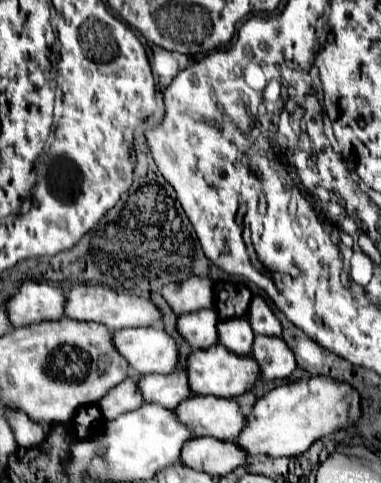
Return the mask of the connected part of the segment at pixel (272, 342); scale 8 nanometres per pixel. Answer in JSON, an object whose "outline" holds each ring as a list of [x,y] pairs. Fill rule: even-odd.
{"outline":[[[256,336],[250,356],[260,368],[260,382],[288,378],[296,368],[294,354],[282,338]]]}

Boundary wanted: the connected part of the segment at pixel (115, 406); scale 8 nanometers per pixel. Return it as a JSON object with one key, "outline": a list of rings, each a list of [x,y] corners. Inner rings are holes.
{"outline":[[[126,378],[118,386],[114,386],[102,400],[98,400],[98,408],[104,416],[104,420],[114,420],[124,412],[130,412],[134,408],[142,406],[142,396],[138,396],[138,388],[134,388],[134,380]]]}

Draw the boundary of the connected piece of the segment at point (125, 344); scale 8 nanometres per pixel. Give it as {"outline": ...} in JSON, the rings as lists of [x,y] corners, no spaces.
{"outline":[[[160,326],[116,330],[112,344],[136,374],[170,374],[178,362],[174,338]]]}

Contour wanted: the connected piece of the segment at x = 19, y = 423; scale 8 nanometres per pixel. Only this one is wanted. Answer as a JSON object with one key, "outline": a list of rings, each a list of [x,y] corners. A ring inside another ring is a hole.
{"outline":[[[18,412],[18,416],[6,416],[6,420],[16,436],[18,446],[32,448],[32,446],[42,444],[42,440],[46,438],[44,428],[40,424],[34,424],[28,416],[22,416],[22,412]]]}

